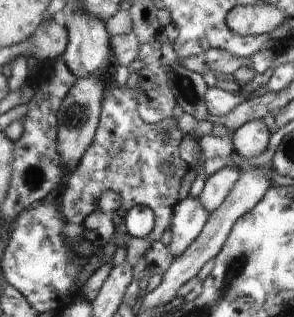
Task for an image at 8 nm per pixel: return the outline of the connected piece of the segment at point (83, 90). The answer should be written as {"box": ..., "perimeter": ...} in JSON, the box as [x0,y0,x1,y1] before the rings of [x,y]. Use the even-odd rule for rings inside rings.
{"box":[58,76,106,176],"perimeter":[[[87,76],[77,78],[73,88],[67,93],[62,106],[58,110],[59,118],[59,150],[61,151],[63,164],[67,166],[67,176],[77,168],[81,162],[85,150],[91,146],[97,127],[99,126],[100,112],[103,107],[103,96],[106,91],[105,77]]]}

